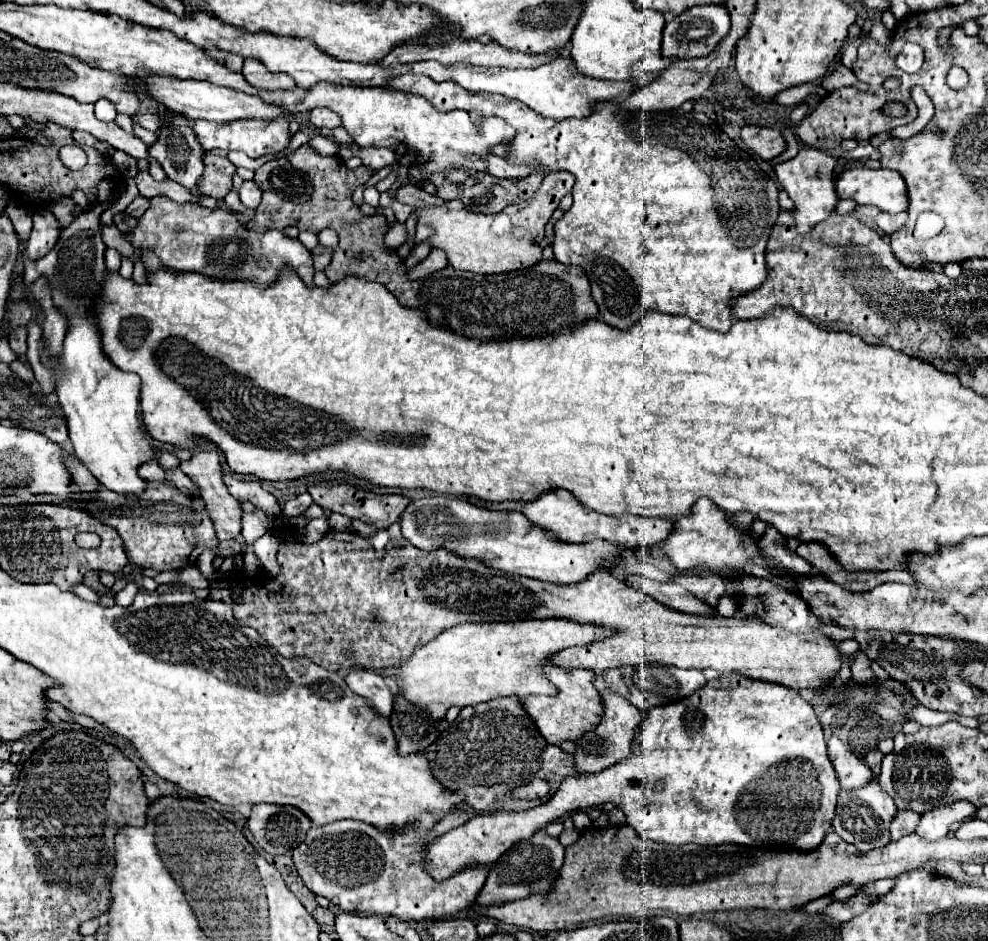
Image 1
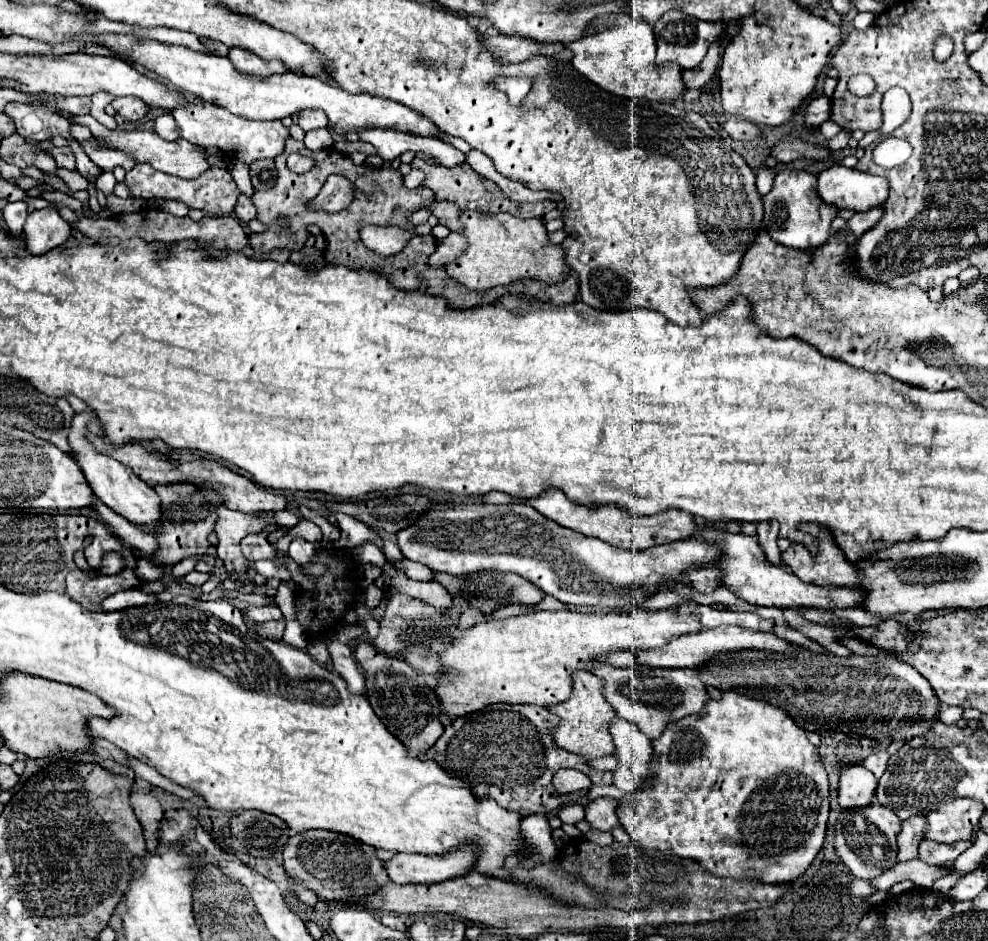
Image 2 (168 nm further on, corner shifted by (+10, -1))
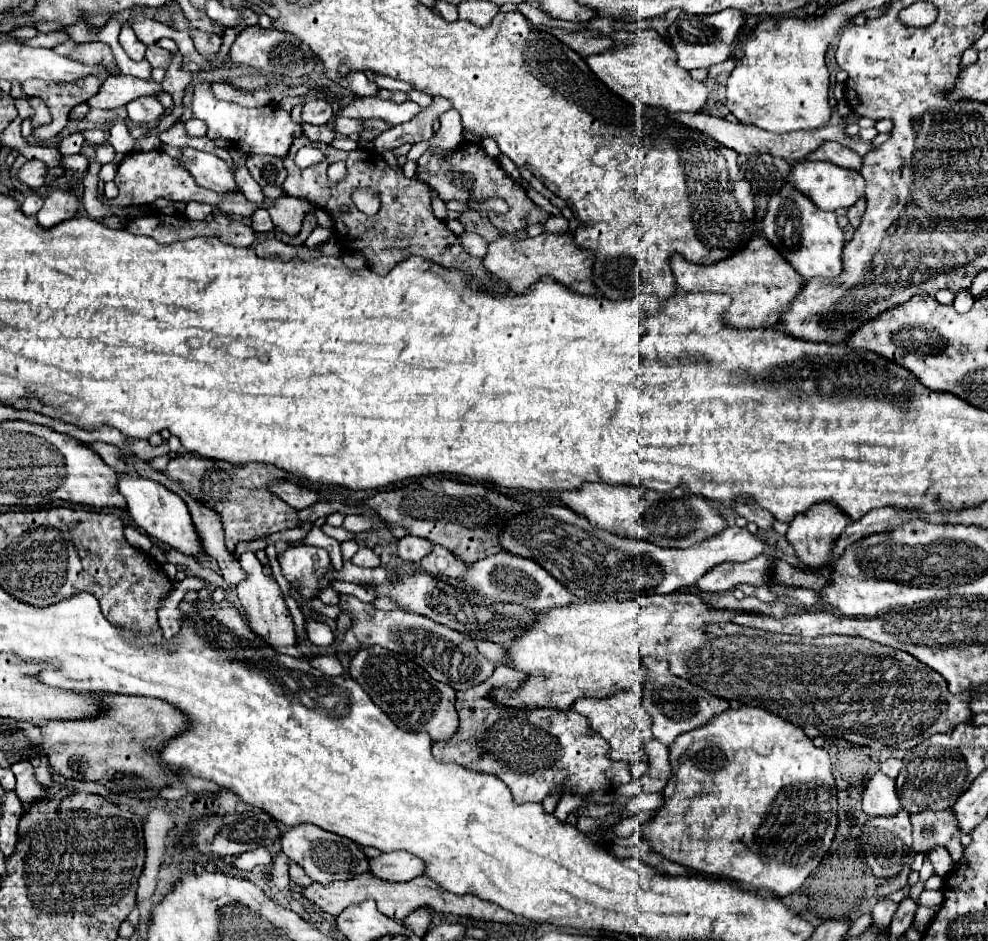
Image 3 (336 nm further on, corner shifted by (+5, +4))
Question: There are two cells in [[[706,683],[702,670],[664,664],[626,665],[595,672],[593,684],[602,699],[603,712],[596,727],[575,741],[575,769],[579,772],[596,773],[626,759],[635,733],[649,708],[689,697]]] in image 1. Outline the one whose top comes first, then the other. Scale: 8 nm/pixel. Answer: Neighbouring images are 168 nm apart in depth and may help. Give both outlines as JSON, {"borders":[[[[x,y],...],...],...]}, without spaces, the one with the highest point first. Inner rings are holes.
{"borders":[[[[664,664],[626,665],[603,671],[603,675],[611,691],[627,699],[644,715],[649,708],[667,705],[667,703],[691,696],[700,686],[707,683],[702,670],[682,669]]],[[[595,672],[593,684],[602,699],[603,712],[596,727],[582,734],[579,739],[576,739],[573,754],[575,769],[585,773],[605,771],[607,767],[611,767],[615,763],[622,761],[622,759],[626,759],[628,754],[630,754],[632,740],[644,716],[627,699],[611,691],[603,672]]]]}

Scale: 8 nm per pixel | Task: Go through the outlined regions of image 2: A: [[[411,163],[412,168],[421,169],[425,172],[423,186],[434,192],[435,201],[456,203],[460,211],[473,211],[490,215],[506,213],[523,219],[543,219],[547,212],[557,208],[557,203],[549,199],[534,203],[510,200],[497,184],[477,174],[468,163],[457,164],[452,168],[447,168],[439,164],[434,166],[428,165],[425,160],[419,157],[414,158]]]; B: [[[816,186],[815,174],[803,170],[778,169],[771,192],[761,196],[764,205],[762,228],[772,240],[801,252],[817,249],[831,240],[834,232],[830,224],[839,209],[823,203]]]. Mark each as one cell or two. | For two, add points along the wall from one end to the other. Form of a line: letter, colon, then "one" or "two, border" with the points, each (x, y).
A: one
B: one

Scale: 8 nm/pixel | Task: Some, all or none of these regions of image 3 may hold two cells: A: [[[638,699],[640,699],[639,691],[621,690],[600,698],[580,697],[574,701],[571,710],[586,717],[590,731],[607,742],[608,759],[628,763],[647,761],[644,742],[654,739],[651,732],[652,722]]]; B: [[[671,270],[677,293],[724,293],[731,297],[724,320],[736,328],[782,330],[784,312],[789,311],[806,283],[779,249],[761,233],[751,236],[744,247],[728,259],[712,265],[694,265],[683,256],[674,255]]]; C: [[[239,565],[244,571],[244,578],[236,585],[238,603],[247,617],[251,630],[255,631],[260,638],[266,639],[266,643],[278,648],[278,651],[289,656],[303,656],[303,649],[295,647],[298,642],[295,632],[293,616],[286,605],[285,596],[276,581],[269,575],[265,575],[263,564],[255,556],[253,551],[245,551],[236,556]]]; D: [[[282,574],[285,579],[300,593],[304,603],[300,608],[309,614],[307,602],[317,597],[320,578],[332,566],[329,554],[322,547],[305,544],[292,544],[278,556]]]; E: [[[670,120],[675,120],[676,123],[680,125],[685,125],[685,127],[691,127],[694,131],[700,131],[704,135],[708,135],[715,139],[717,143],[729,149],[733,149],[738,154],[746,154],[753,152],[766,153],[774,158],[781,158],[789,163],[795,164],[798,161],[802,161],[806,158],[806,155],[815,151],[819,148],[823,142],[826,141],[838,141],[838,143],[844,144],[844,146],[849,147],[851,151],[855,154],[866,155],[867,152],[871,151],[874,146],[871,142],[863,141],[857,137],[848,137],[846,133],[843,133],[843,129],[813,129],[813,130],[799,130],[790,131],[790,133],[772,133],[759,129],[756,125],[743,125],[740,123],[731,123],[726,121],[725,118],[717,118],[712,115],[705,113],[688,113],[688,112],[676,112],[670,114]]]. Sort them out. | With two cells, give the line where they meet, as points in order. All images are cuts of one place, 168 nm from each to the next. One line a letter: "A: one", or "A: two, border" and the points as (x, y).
A: one
B: one
C: one
D: one
E: one

